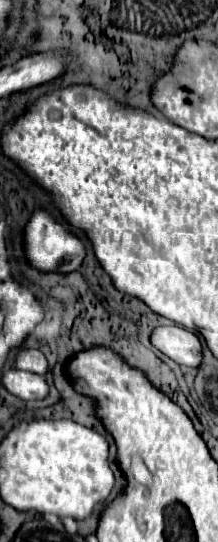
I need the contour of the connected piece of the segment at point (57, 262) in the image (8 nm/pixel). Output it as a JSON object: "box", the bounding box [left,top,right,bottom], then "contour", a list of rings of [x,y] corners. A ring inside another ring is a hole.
{"box":[23,210,85,274],"contour":[[[37,210],[31,220],[25,226],[23,236],[23,250],[29,266],[33,266],[39,272],[57,272],[57,274],[69,274],[77,270],[85,258],[85,246],[83,242],[69,232],[67,226],[55,222],[55,218],[49,212]]]}

